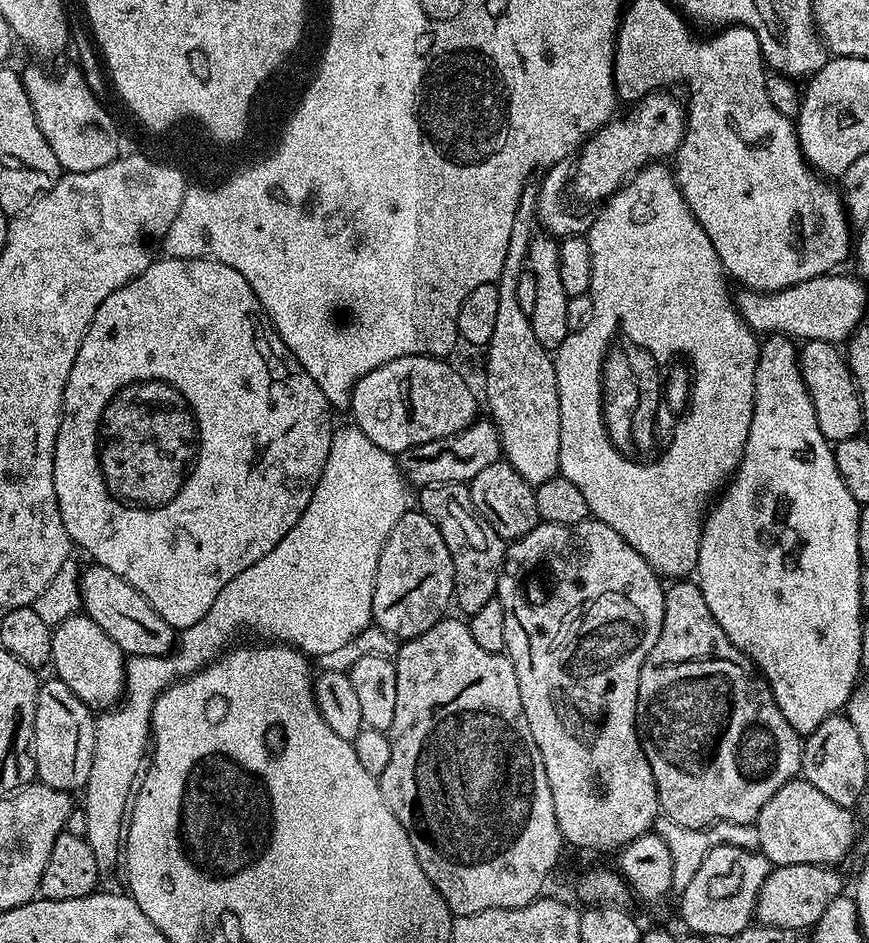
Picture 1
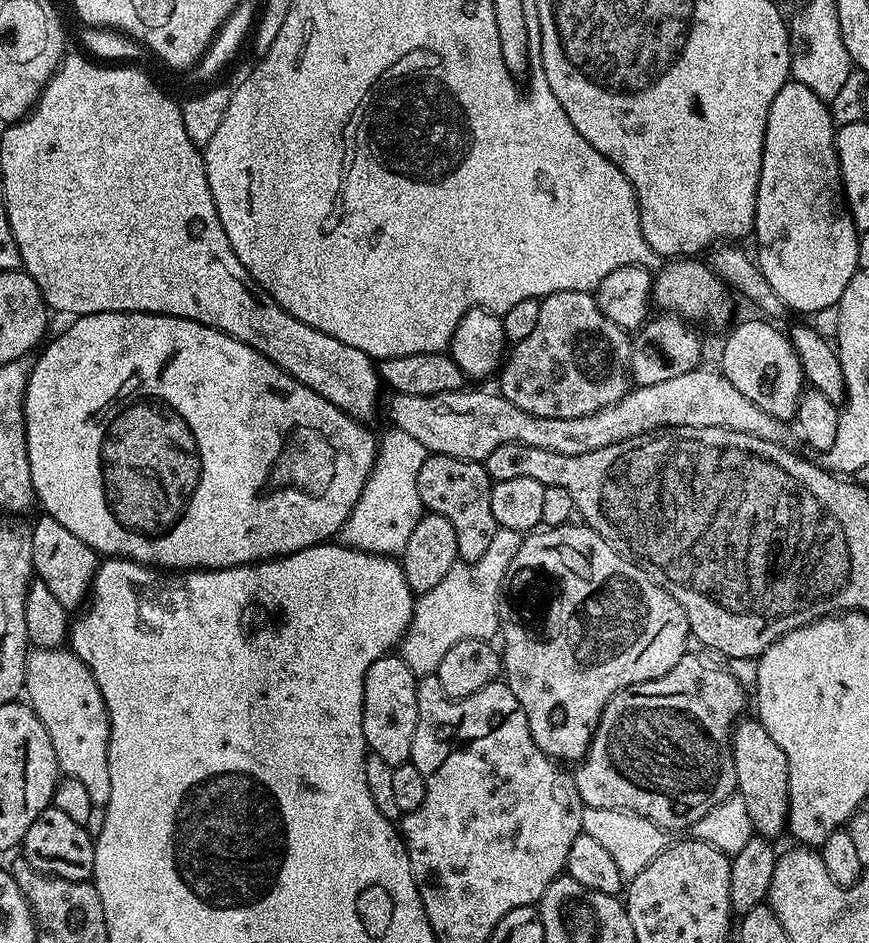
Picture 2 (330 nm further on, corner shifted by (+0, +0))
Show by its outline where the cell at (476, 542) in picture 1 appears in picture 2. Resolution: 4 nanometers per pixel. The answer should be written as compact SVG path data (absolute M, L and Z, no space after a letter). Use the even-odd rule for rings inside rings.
M429 454L418 470L418 494L425 509L433 516L441 516L454 526L456 554L461 561L479 565L496 540L498 525L494 510L490 510L493 479L483 463L460 454Z

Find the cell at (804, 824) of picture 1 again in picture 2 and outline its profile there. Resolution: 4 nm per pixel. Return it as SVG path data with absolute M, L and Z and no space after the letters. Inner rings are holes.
M751 718L735 727L731 736L734 766L736 767L736 792L746 802L746 813L755 831L765 838L780 836L789 827L790 799L788 785L788 763L786 754L770 738L759 719Z

